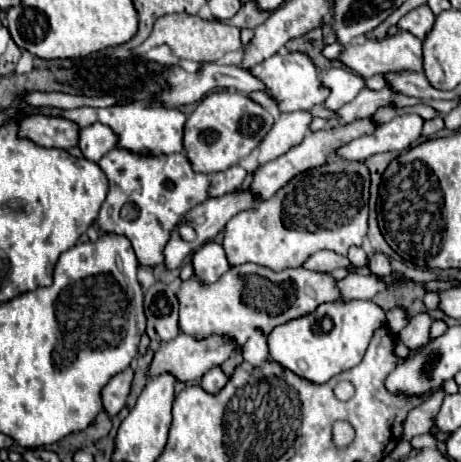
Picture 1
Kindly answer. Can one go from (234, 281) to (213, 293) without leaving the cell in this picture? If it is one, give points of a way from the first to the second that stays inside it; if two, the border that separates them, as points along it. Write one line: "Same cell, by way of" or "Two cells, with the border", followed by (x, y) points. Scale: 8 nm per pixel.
Same cell, by way of (223, 289)

